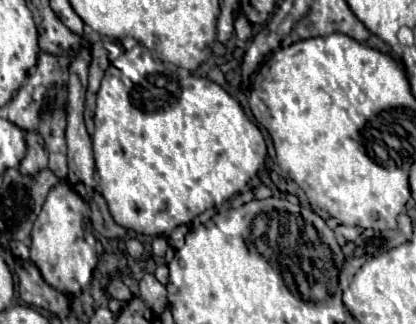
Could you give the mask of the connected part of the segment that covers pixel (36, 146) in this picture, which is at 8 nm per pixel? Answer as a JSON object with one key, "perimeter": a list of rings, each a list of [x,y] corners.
{"perimeter":[[[30,132],[26,134],[26,146],[28,146],[28,152],[22,164],[18,166],[18,170],[22,176],[36,176],[48,166],[46,148],[42,148],[42,144],[38,142],[38,136],[30,136]]]}

